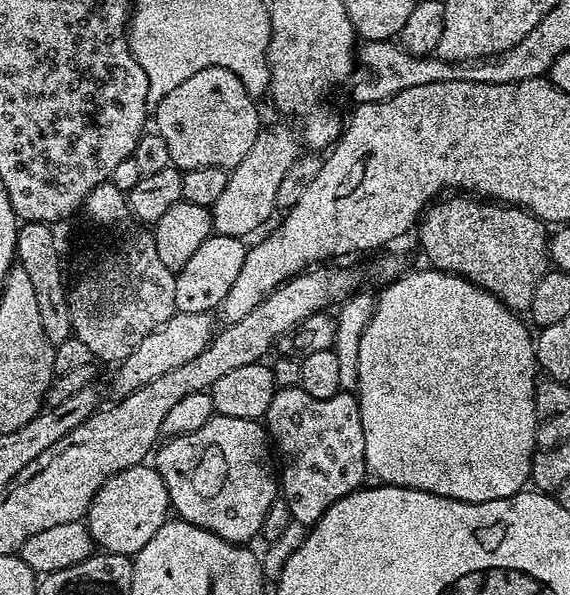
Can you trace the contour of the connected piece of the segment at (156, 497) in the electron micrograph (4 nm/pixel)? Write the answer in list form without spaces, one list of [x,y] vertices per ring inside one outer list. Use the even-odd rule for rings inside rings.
[[[143,463],[112,475],[92,499],[84,520],[99,550],[133,555],[140,552],[144,543],[148,543],[148,539],[166,524],[171,509],[164,479],[153,464]]]

